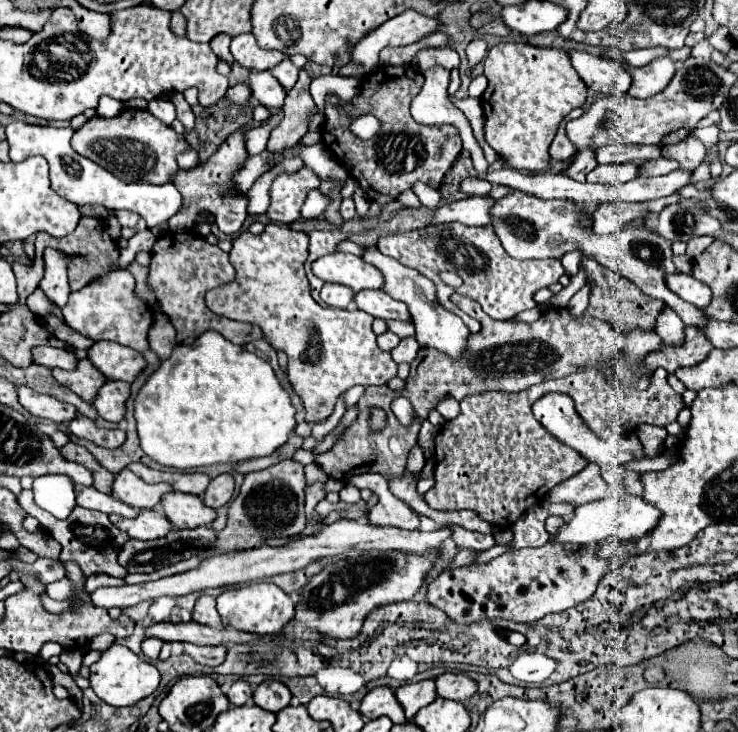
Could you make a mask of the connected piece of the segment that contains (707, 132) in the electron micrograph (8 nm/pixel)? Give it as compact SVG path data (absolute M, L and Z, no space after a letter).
M709 125L709 127L705 127L705 129L695 129L693 133L695 133L697 137L701 137L701 139L703 139L703 145L709 149L709 147L713 147L713 145L717 143L719 127L717 127L717 125Z

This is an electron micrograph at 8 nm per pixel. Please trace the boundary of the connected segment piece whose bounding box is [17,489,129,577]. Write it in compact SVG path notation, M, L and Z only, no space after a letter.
M23 489L17 495L19 505L23 507L23 511L31 517L35 517L43 531L47 531L51 537L55 537L55 541L61 543L61 561L71 561L75 565L81 567L83 575L95 575L95 573L107 573L113 577L125 577L127 569L123 569L117 561L119 549L123 547L123 541L129 541L127 533L123 533L121 529L117 529L109 517L105 513L95 513L93 509L83 509L83 507L75 507L71 511L71 515L67 519L55 519L51 513L47 513L45 509L37 507L33 501L33 491L31 489Z

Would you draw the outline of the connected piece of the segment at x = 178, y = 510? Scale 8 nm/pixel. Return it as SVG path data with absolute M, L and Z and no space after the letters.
M179 491L165 493L161 507L171 525L179 529L209 525L215 519L215 509L207 507L201 501L201 497L195 497L191 493L179 493Z

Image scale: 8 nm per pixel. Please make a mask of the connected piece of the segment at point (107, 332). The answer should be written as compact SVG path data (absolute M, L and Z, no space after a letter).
M125 269L111 271L109 275L95 279L93 283L83 287L79 293L71 293L67 305L61 309L63 317L71 329L93 341L107 339L119 345L127 345L141 353L149 347L147 329L153 321L153 313L151 309L147 311L147 305L135 297L133 287L135 279L131 273L127 273Z

